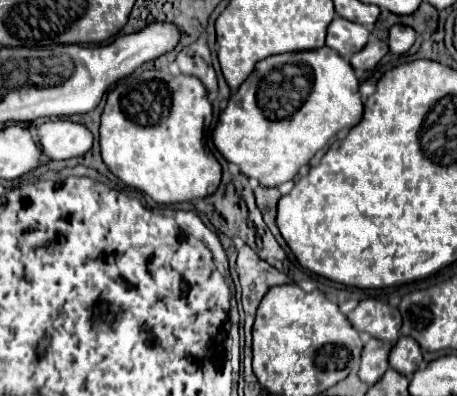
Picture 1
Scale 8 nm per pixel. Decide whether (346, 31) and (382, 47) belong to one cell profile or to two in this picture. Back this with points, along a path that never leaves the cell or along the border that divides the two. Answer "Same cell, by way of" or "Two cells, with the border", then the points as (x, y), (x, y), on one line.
Two cells, with the border (348, 60), (349, 57), (352, 57), (356, 52), (364, 48), (371, 38)

